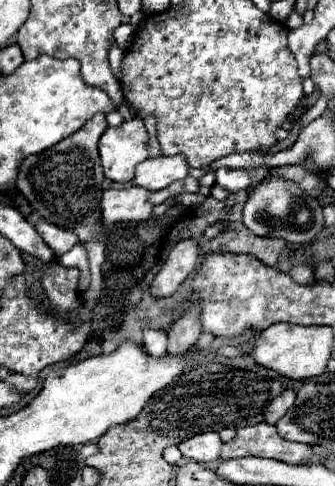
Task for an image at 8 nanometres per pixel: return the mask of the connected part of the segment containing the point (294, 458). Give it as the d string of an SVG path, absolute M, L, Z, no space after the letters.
M266 422L240 428L238 436L222 446L222 458L262 456L262 458L278 458L286 464L306 464L310 452L312 450L306 444L288 442L280 438L276 426L270 426Z

